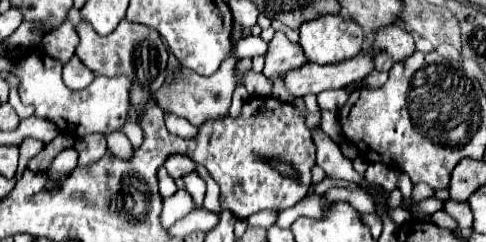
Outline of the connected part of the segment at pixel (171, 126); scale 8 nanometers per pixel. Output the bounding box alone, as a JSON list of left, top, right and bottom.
[165,114,197,139]

